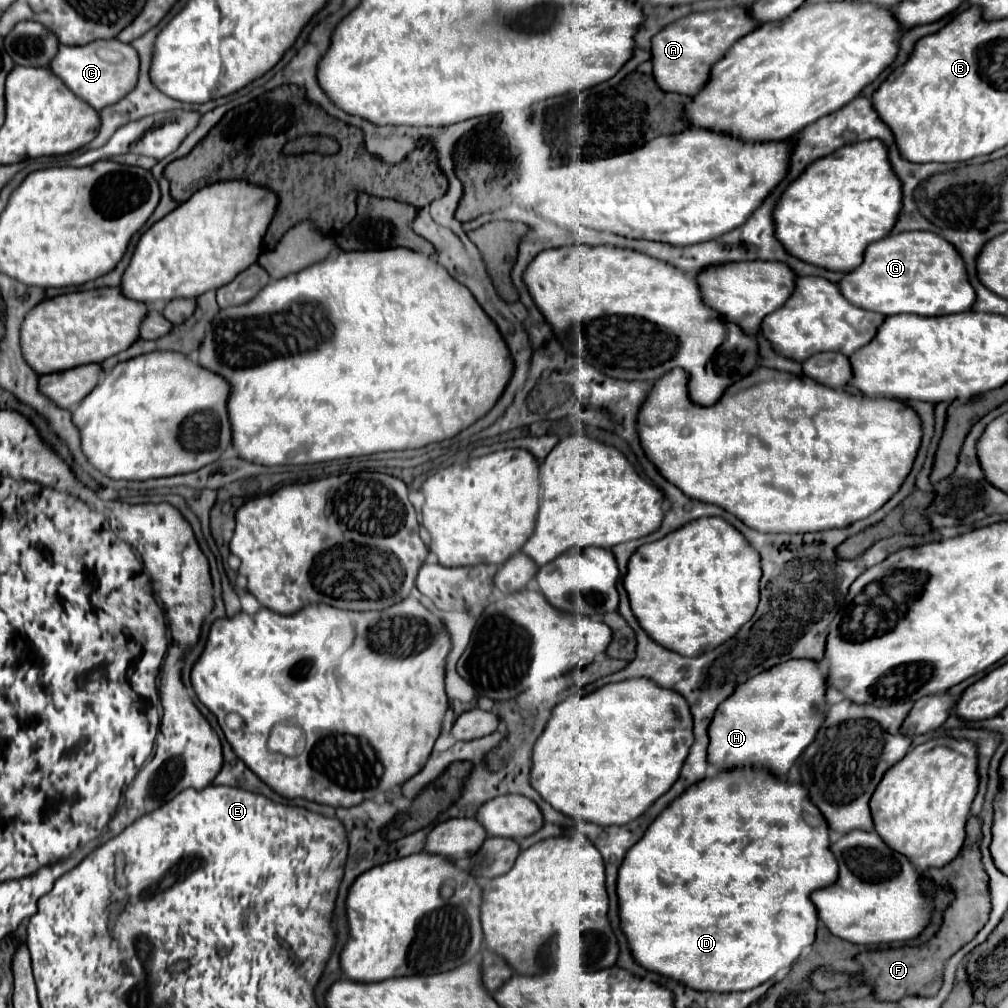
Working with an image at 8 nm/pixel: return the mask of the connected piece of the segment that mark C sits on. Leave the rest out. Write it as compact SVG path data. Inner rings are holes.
M109 39L109 41L93 41L81 47L59 45L55 59L51 59L47 67L67 85L67 89L71 89L77 97L81 97L95 111L99 111L123 99L135 87L139 57L131 45Z

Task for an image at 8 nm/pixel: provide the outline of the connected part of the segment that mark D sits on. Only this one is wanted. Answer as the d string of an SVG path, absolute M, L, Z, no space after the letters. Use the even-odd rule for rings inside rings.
M735 769L721 773L713 779L703 779L695 789L687 789L683 797L675 799L647 829L641 841L637 841L625 855L623 865L617 877L617 897L619 897L619 927L627 937L629 951L633 959L647 971L661 977L675 979L685 987L697 991L715 991L715 993L737 993L749 991L765 981L769 981L779 969L791 967L793 961L803 953L803 947L809 947L815 941L817 929L817 911L809 895L815 889L827 887L837 877L835 857L829 851L829 827L823 821L823 815L807 801L807 789L803 785L787 785L783 779L771 777L761 769Z

